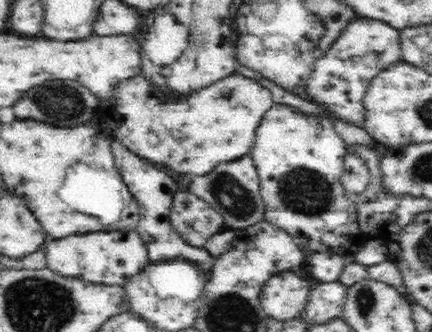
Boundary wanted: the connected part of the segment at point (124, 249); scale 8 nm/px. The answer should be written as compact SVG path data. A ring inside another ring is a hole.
M136 230L125 234L123 232L77 234L61 240L49 240L44 246L42 249L44 265L51 270L65 276L77 276L89 282L105 285L127 286L125 280L129 280L152 263L145 240Z

